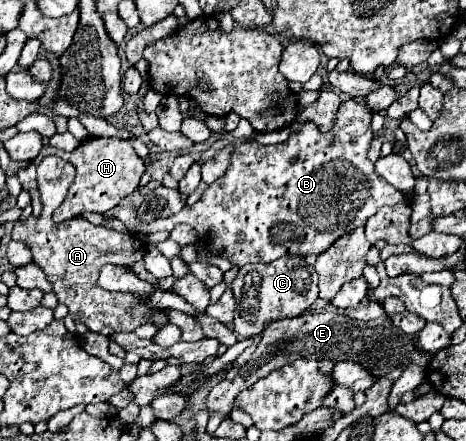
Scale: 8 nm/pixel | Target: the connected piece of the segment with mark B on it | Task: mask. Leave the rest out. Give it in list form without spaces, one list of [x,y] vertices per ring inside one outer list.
[[[350,99],[342,103],[330,133],[322,133],[312,121],[308,121],[300,133],[292,133],[288,141],[280,145],[260,145],[258,141],[240,143],[234,147],[232,163],[226,175],[208,185],[198,203],[184,207],[174,217],[158,219],[154,225],[168,227],[188,223],[197,231],[200,239],[206,238],[210,241],[210,247],[222,249],[224,257],[238,267],[246,263],[272,263],[282,255],[320,255],[340,235],[346,235],[356,227],[364,227],[380,207],[408,199],[402,191],[388,185],[366,157],[374,137],[370,121],[370,107]]]

